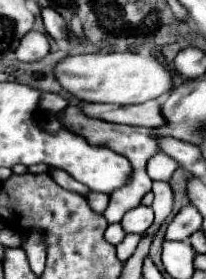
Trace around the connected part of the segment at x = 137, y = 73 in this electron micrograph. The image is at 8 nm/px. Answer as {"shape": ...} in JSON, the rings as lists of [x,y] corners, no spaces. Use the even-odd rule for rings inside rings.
{"shape":[[[141,53],[69,55],[53,67],[53,75],[67,93],[85,103],[135,105],[167,95],[171,89],[171,73],[155,57]]]}

